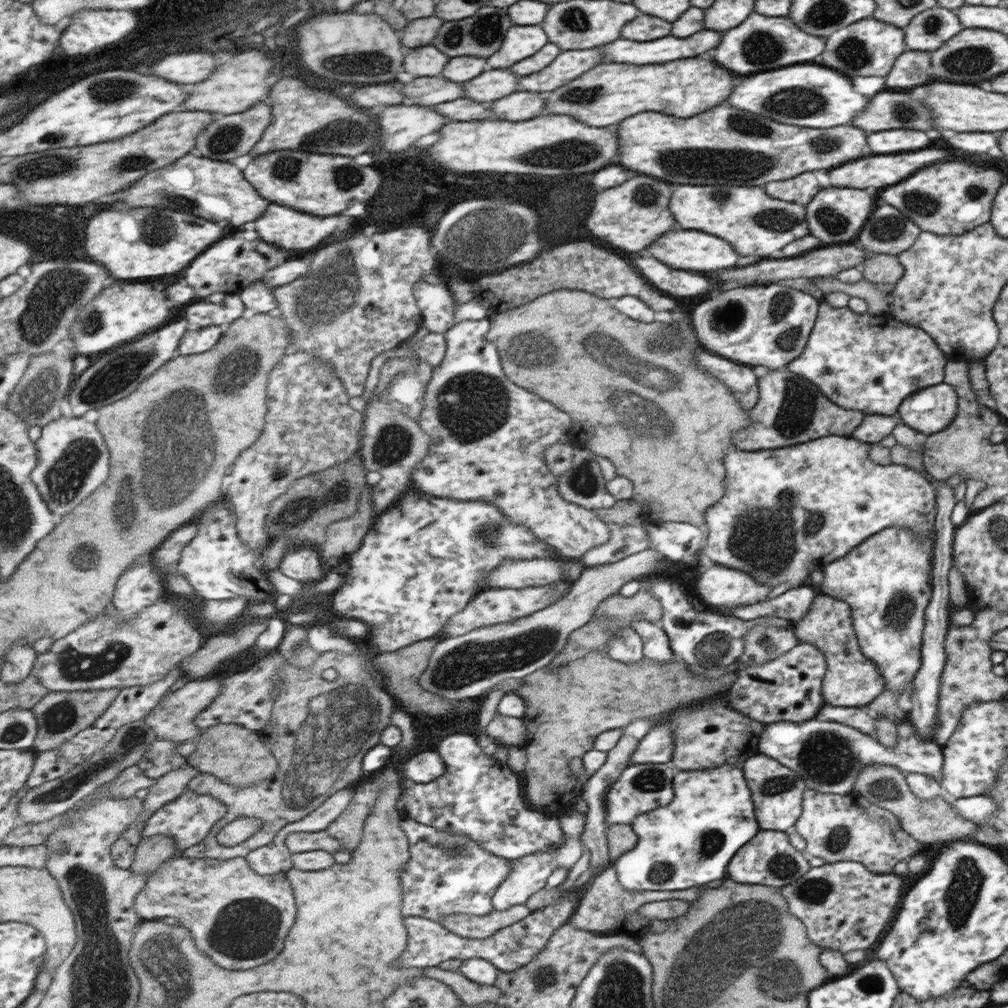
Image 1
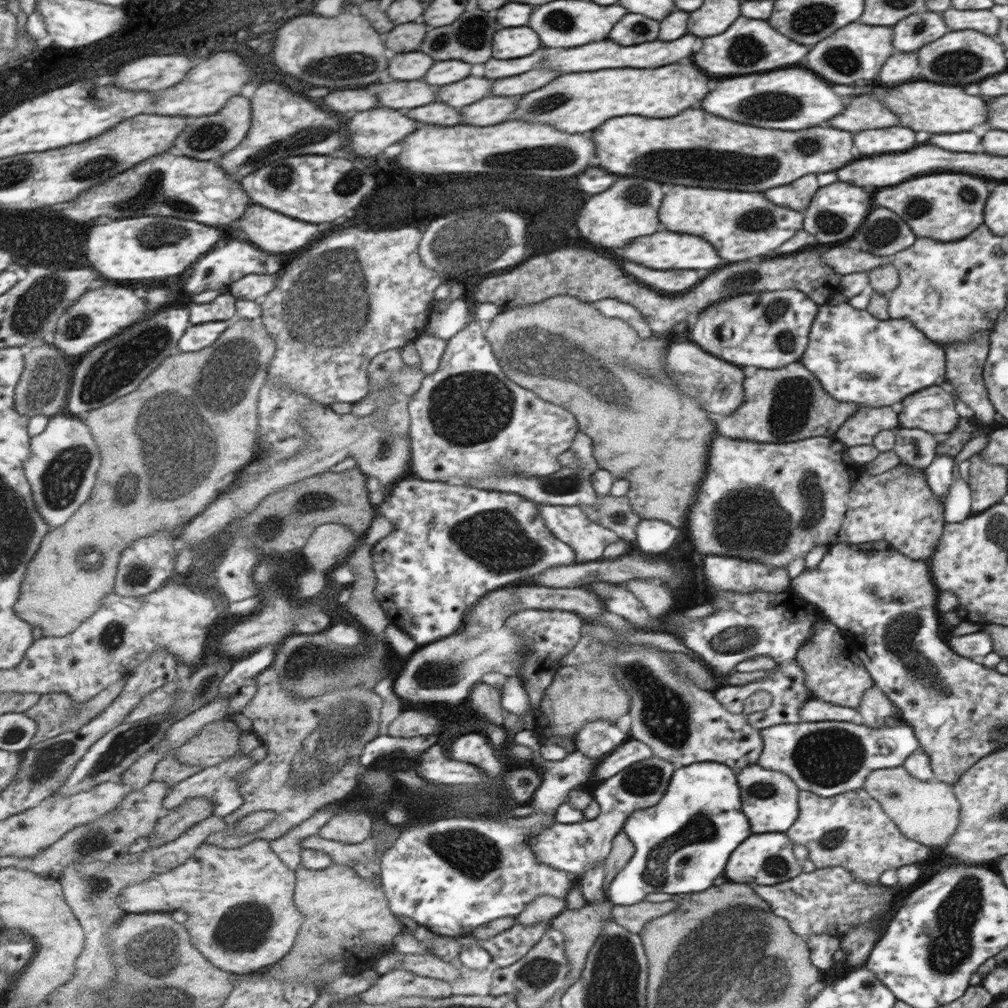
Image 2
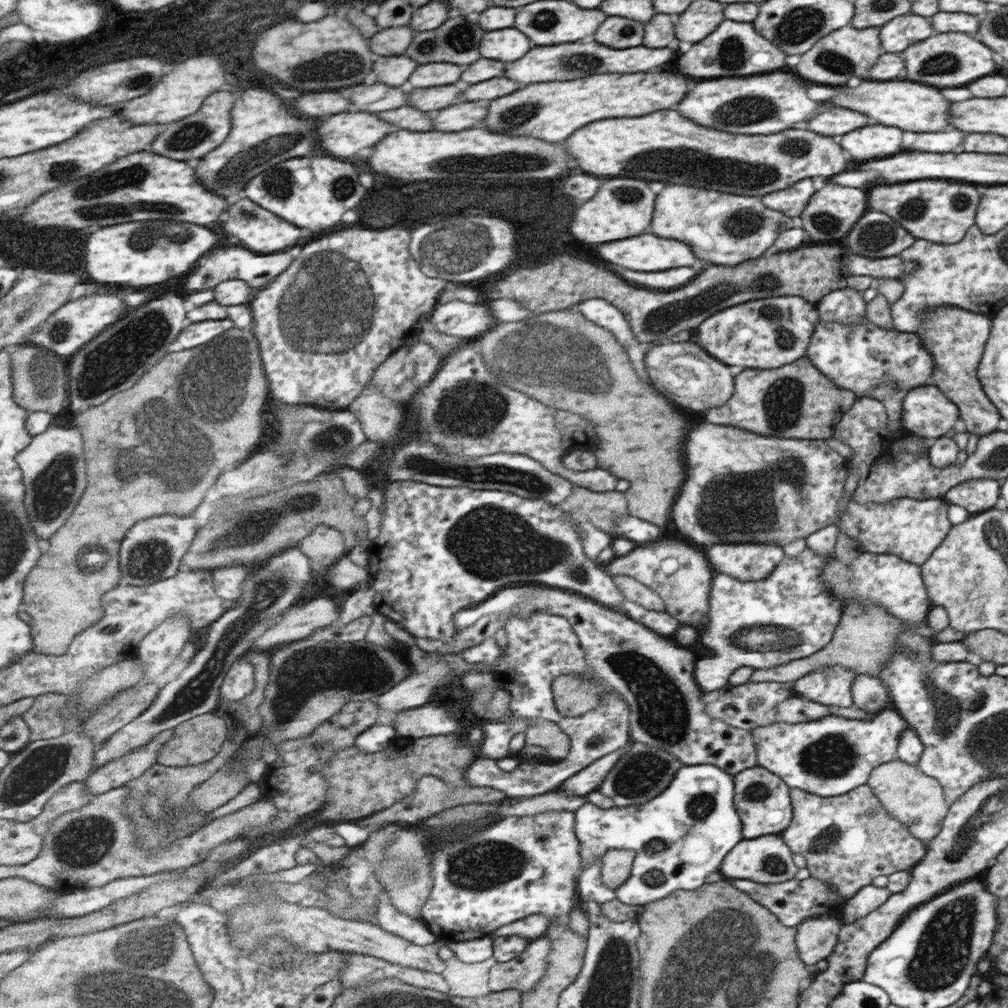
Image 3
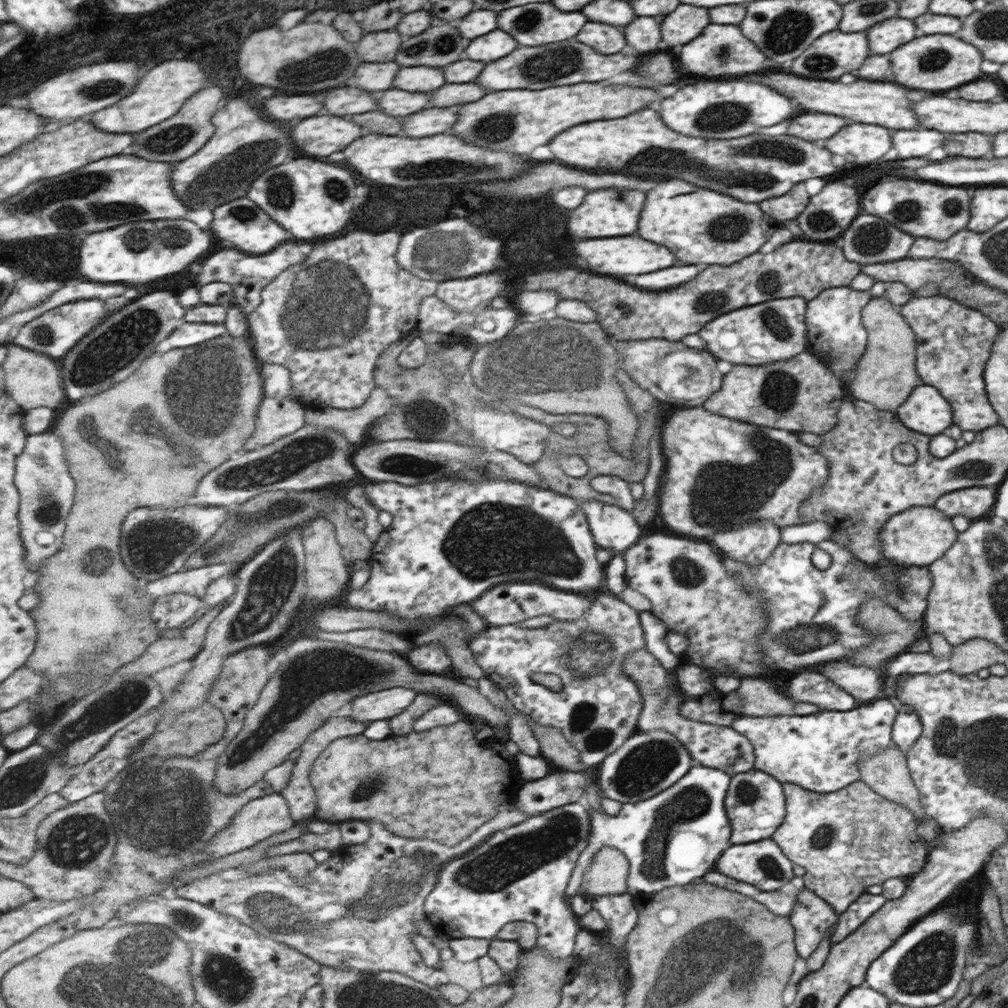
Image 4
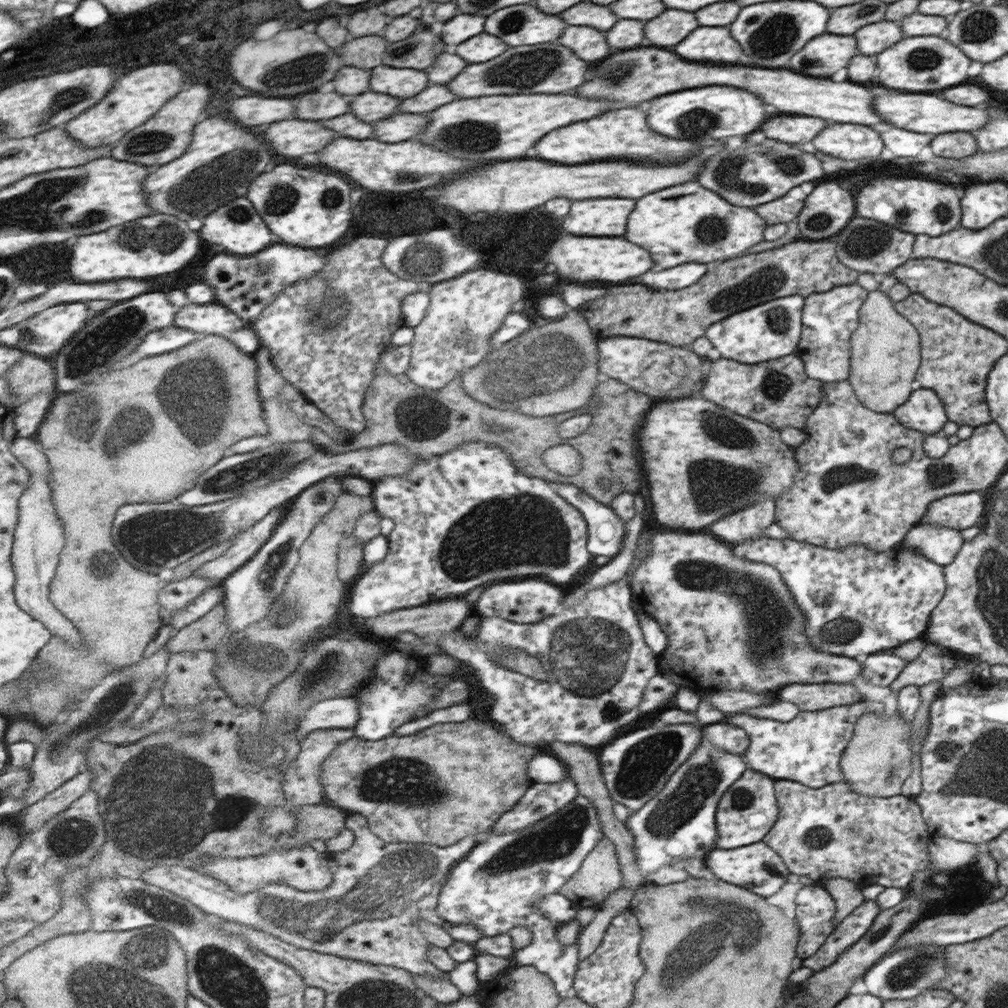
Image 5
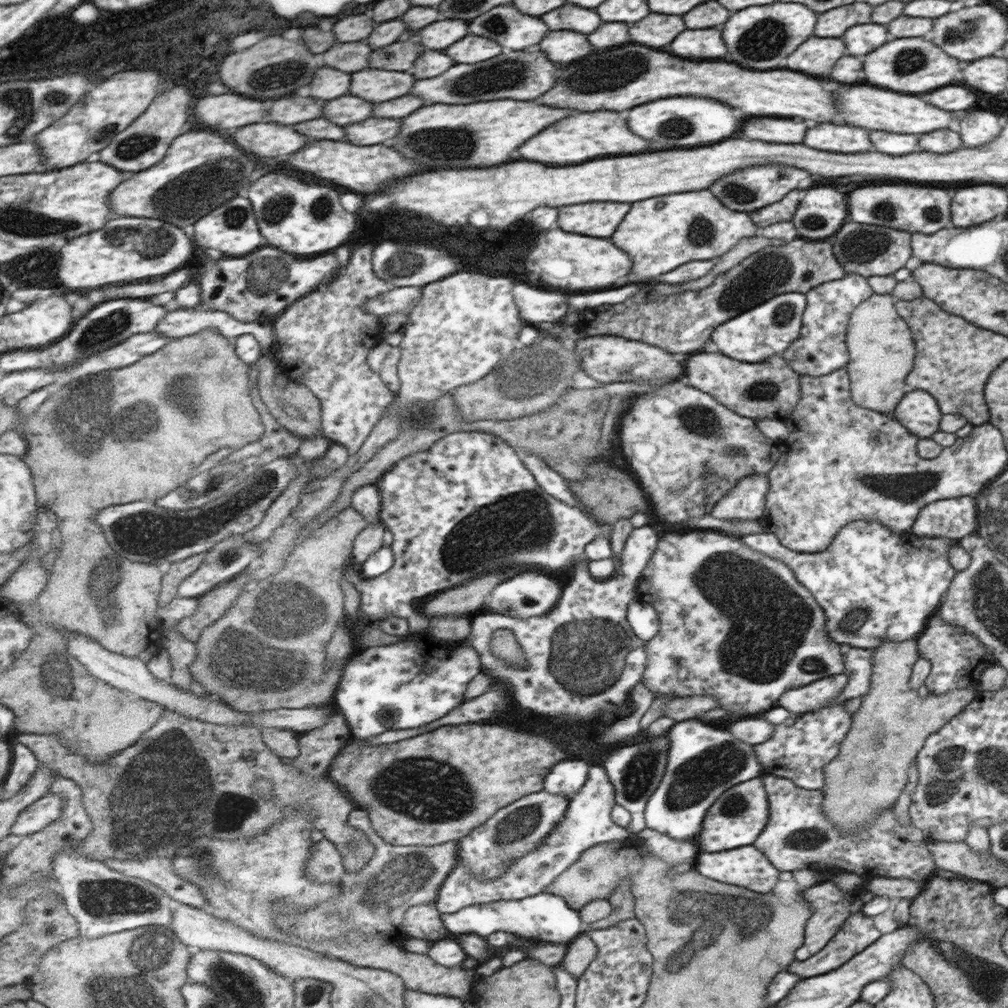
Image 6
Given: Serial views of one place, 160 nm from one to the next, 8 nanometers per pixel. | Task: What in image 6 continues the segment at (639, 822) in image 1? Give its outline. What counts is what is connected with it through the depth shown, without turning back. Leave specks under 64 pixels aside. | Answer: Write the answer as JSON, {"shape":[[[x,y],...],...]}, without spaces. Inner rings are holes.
{"shape":[[[698,718],[676,722],[665,735],[670,746],[666,770],[653,794],[647,799],[644,821],[646,828],[666,834],[669,838],[695,843],[696,836],[700,833],[702,818],[711,803],[720,794],[723,794],[724,790],[739,784],[739,782],[759,777],[763,774],[764,766],[757,760],[751,745],[745,744],[745,741],[739,740],[727,729],[709,727],[709,725],[701,723],[701,719]]]}

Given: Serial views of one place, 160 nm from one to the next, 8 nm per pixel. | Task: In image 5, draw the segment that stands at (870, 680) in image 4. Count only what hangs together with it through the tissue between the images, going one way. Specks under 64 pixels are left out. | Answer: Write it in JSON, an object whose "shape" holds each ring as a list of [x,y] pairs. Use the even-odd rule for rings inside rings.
{"shape":[[[663,532],[663,534],[653,534],[648,538],[648,550],[640,556],[642,560],[634,572],[632,572],[632,592],[635,602],[638,604],[640,611],[644,615],[649,615],[659,629],[665,633],[667,644],[658,656],[658,673],[665,677],[674,678],[673,684],[677,688],[685,688],[688,690],[699,690],[699,692],[714,691],[753,691],[753,693],[761,693],[773,690],[780,690],[791,684],[851,684],[857,676],[861,676],[863,669],[860,668],[859,659],[851,657],[835,656],[835,654],[827,654],[827,652],[819,652],[809,646],[807,636],[805,636],[805,618],[803,613],[797,608],[796,602],[792,597],[787,584],[784,583],[782,576],[778,570],[770,564],[763,564],[759,561],[752,561],[736,557],[733,552],[733,546],[721,541],[711,534],[675,534],[675,532]]]}

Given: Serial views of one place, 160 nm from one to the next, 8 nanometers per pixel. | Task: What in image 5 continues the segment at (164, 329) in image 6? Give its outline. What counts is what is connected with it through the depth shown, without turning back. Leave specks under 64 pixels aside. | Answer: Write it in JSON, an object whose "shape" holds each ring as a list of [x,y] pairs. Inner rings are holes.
{"shape":[[[213,302],[183,305],[175,317],[175,325],[199,334],[203,332],[207,335],[220,335],[229,339],[235,330],[250,326],[250,322],[242,319],[227,305]]]}

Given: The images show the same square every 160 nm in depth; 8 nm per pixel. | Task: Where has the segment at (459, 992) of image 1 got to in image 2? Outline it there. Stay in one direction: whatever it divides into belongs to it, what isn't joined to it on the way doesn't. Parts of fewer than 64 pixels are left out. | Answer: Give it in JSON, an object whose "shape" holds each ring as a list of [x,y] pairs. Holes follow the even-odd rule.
{"shape":[[[431,953],[410,954],[402,956],[402,966],[417,976],[431,977],[448,983],[458,979],[458,972],[450,965]]]}

